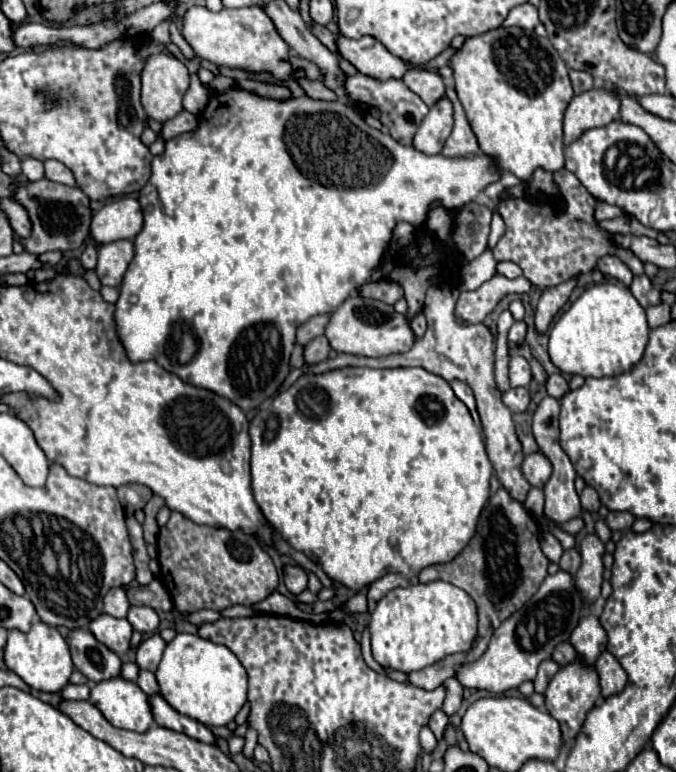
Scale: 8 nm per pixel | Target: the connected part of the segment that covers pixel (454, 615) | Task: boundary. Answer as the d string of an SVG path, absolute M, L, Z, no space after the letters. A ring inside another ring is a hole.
M430 581L388 591L370 615L372 657L402 673L420 671L448 655L470 651L476 639L476 603L460 587L446 581Z

